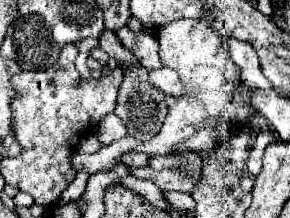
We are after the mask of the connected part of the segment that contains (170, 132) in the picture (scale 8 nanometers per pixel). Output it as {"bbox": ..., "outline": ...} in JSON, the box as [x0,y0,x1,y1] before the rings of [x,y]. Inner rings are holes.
{"bbox":[72,21,250,175],"outline":[[[174,21],[172,25],[162,25],[156,31],[156,39],[160,43],[160,61],[164,67],[170,67],[178,73],[184,95],[172,97],[166,95],[168,113],[162,131],[150,143],[136,143],[130,135],[124,139],[100,147],[98,153],[84,155],[74,153],[72,167],[86,169],[90,175],[112,169],[116,159],[120,159],[128,151],[144,151],[146,155],[160,153],[182,153],[182,151],[210,151],[220,141],[220,133],[230,131],[230,123],[238,123],[250,115],[250,109],[244,105],[234,105],[234,91],[240,87],[240,71],[236,63],[230,59],[230,51],[226,51],[226,43],[220,35],[200,21]]]}

